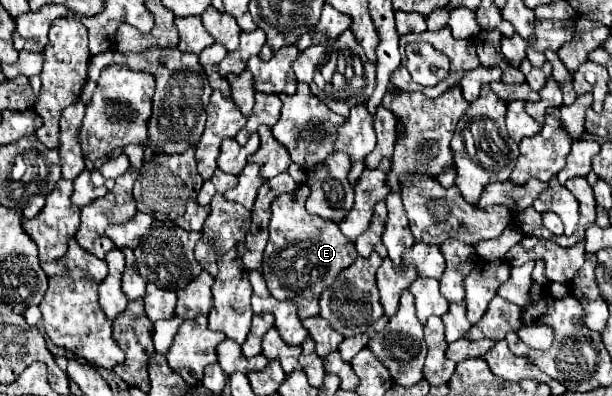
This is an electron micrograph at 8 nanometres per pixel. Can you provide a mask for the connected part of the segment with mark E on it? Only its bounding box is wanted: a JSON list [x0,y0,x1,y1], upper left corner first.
[262,184,356,318]

